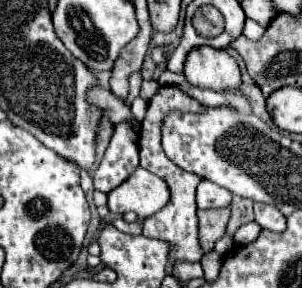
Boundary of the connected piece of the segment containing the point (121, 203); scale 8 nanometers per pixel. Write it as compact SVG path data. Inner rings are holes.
M138 167L134 175L126 179L126 183L108 193L108 209L118 215L124 215L126 211L136 211L140 219L146 219L154 211L162 209L168 199L168 185L154 173Z

